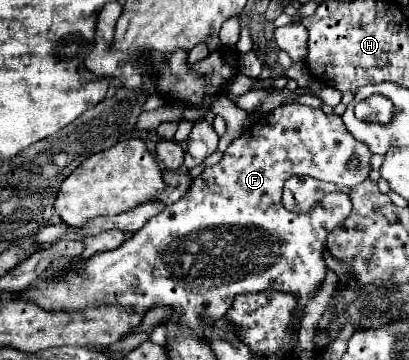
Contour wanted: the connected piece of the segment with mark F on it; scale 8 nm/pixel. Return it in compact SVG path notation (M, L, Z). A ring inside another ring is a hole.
M282 104L264 116L258 132L244 132L224 152L222 160L192 180L186 196L166 206L162 214L150 218L130 240L120 248L94 254L78 274L68 274L62 282L44 282L34 290L22 294L24 302L34 302L46 310L82 310L88 306L130 306L138 312L148 312L158 306L172 306L182 326L198 334L198 322L202 318L222 318L230 308L234 296L242 292L258 290L284 290L300 294L300 308L296 316L302 316L306 300L318 290L324 280L326 264L322 258L326 237L331 229L350 216L352 202L344 192L332 192L324 196L308 213L294 213L282 206L284 182L292 176L312 176L316 180L334 182L338 186L356 186L368 178L370 150L362 146L346 130L344 122L336 114L324 114L320 108ZM350 160L358 160L354 170L348 168Z

